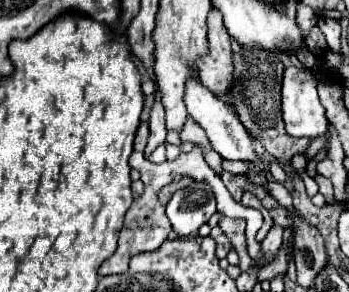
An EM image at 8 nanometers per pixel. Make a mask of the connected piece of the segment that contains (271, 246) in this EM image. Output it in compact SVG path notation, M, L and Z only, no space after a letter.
M274 225L274 227L270 229L270 233L266 235L266 239L262 241L262 249L264 249L264 253L266 253L266 259L274 259L274 257L276 257L278 249L280 249L280 245L282 245L282 233L284 233L284 229L282 229L280 225Z

